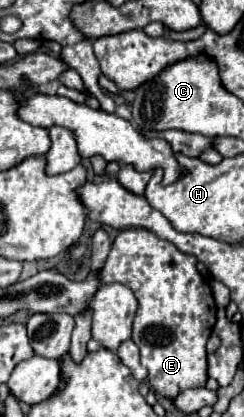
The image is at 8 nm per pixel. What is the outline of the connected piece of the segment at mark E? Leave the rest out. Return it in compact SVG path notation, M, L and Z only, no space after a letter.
M127 229L121 231L107 257L105 269L101 273L103 283L123 283L137 297L137 311L133 319L133 341L141 351L141 365L149 371L147 383L155 393L165 399L175 399L181 391L191 387L205 387L207 381L207 353L205 343L215 325L215 301L209 283L197 271L197 257L181 253L173 243L159 239L147 229Z

